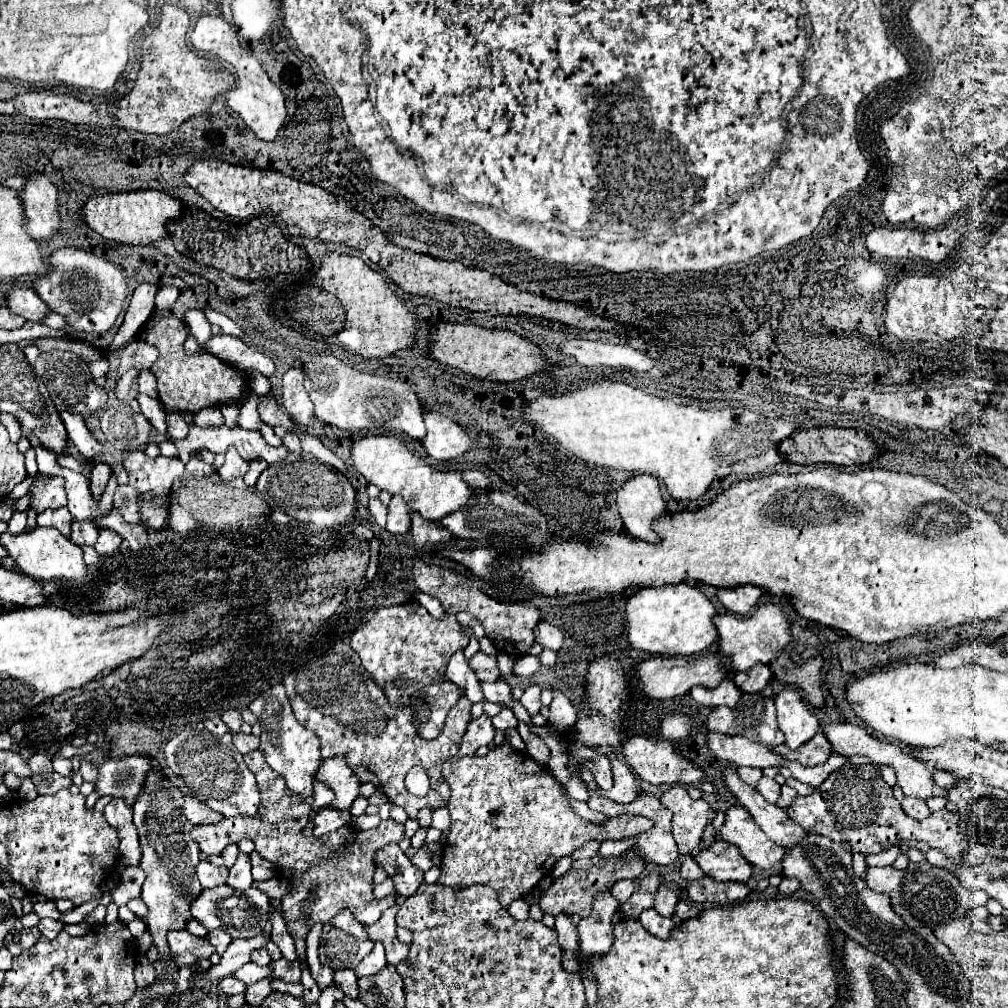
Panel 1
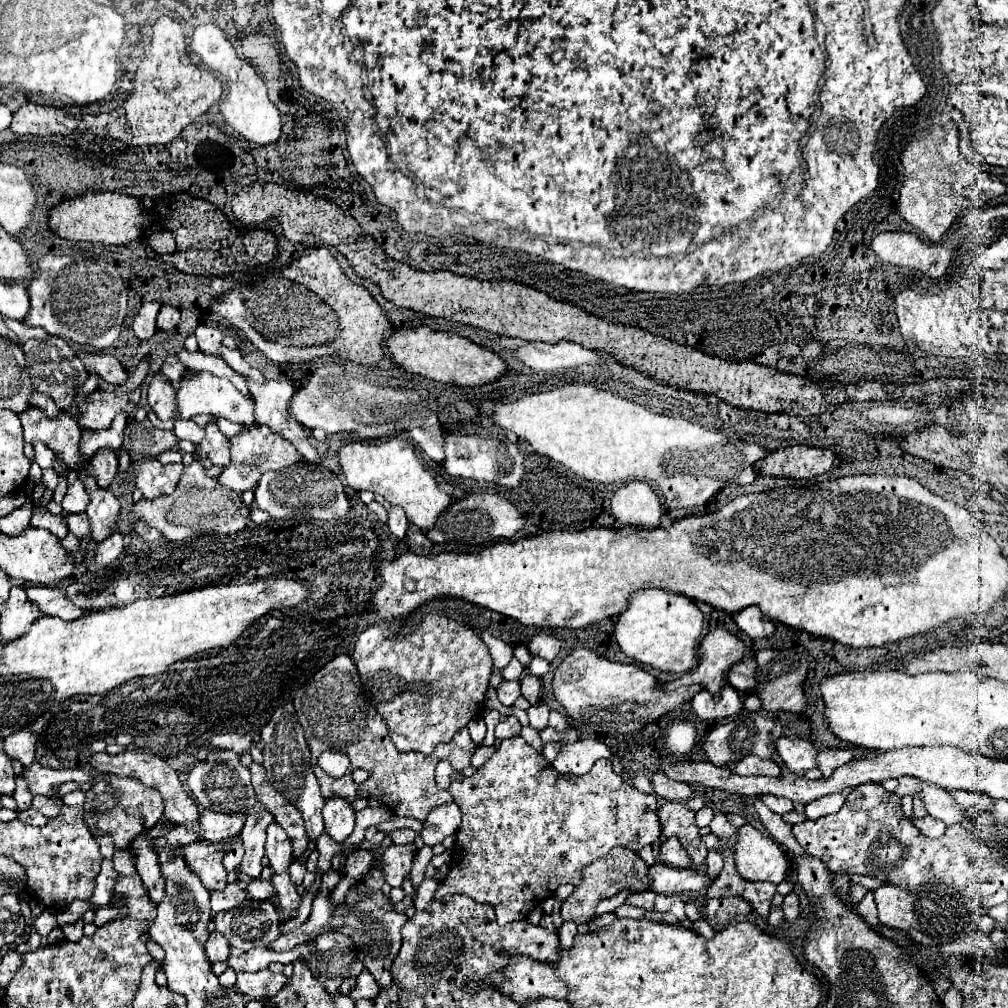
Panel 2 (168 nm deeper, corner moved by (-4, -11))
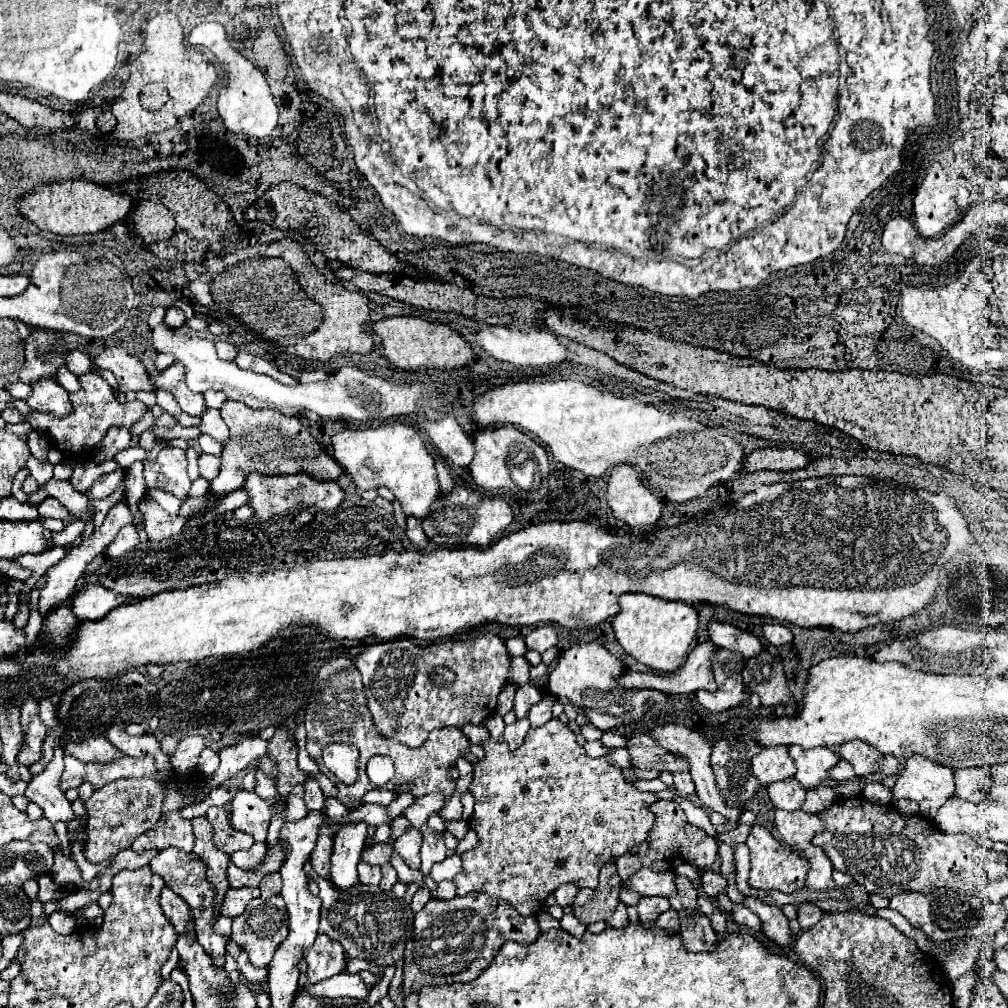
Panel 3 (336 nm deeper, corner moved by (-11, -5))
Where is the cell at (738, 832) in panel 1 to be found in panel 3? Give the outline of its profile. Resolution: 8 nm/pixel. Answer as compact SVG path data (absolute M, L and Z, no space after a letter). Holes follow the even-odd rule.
M756 824L752 828L752 832L748 834L748 840L746 840L748 848L750 848L750 880L748 884L756 890L766 890L766 892L772 892L772 890L780 890L784 894L792 894L796 890L800 890L806 882L806 874L808 874L808 860L798 856L796 852L792 852L790 848L782 846L764 826Z

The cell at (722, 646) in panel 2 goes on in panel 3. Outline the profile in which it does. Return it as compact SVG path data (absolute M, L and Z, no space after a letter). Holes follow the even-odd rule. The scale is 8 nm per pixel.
M708 640L700 646L696 646L684 666L672 674L642 674L642 672L634 672L634 670L624 670L618 676L620 686L624 686L626 690L642 690L642 688L650 688L650 690L658 690L662 694L688 694L688 692L696 692L700 688L708 690L708 692L716 692L716 684L714 684L714 676L712 676L712 652L716 650L716 646Z

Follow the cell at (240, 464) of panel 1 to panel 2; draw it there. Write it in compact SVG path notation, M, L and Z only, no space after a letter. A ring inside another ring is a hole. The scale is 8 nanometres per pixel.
M251 424L247 426L241 434L233 436L231 438L231 464L221 472L219 476L219 482L225 486L225 488L231 488L235 492L245 492L249 488L253 488L257 484L257 480L269 472L269 470L281 470L285 466L291 466L295 462L303 460L301 454L293 448L291 442L287 442L285 438L273 434L269 428L265 426L257 426L257 424Z

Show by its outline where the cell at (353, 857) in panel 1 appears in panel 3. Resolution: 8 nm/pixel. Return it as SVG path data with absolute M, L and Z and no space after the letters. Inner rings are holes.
M166 848L160 850L152 860L150 860L150 870L152 874L158 874L168 888L172 888L192 910L194 922L196 922L196 938L200 942L200 946L204 946L204 950L208 952L208 956L212 958L212 966L216 966L216 970L224 968L224 956L226 956L226 942L228 938L216 934L212 930L212 898L214 898L214 888L210 886L210 882L206 880L206 866L200 862L200 858L196 858L196 854L182 854L176 848Z

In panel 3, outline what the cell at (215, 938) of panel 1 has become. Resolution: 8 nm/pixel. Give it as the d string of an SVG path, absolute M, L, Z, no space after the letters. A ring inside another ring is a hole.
M318 936L316 942L304 950L304 960L308 964L308 980L310 984L316 984L340 974L346 964L346 954L338 942L330 942L328 936Z

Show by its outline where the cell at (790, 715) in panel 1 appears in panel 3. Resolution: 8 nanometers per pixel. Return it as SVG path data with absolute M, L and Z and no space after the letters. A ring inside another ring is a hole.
M790 746L790 756L796 764L796 780L804 790L816 788L820 782L828 780L828 772L840 762L838 754L830 748L802 748Z

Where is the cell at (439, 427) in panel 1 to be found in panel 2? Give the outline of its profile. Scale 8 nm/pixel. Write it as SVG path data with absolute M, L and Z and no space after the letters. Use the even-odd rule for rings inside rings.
M445 434L445 460L443 468L451 476L485 480L493 484L501 484L507 488L515 488L523 476L523 454L515 444L507 444L501 440L487 440L465 434Z

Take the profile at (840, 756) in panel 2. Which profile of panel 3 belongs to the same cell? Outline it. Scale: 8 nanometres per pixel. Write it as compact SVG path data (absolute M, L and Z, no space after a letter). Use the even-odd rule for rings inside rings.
M862 740L844 742L840 746L838 754L840 754L842 760L846 760L854 766L854 772L858 776L866 776L866 774L876 772L880 762L882 762L882 754L878 750L874 750L872 746L868 746L866 742L862 742Z

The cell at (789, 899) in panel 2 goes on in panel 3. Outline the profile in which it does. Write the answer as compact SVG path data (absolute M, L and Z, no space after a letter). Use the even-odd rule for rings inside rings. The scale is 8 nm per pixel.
M802 904L798 906L798 922L802 928L812 928L816 922L820 922L822 918L822 910L814 904Z

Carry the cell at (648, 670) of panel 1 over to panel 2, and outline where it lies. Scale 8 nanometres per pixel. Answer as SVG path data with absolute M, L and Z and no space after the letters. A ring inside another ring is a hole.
M585 648L571 652L561 666L555 670L555 678L553 678L553 694L555 698L561 702L561 706L567 710L567 714L571 716L571 720L589 726L595 732L603 732L603 734L625 734L625 732L633 732L643 728L645 724L657 720L659 716L683 706L685 702L689 702L701 688L677 688L673 692L665 692L661 690L661 682L649 674L645 668L637 666L637 664L619 664L619 662L609 662L601 656L597 656L595 652L587 652Z

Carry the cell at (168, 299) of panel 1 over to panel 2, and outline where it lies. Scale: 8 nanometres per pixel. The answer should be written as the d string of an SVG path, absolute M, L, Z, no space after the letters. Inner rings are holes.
M163 304L157 316L157 328L159 330L173 330L179 324L179 308L171 304Z

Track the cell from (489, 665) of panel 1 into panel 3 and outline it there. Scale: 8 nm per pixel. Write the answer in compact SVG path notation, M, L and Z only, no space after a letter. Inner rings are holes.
M524 684L518 688L516 692L516 700L514 700L514 712L516 712L516 720L520 718L526 718L530 708L534 704L538 704L542 700L542 694L540 690L534 686L534 684Z

